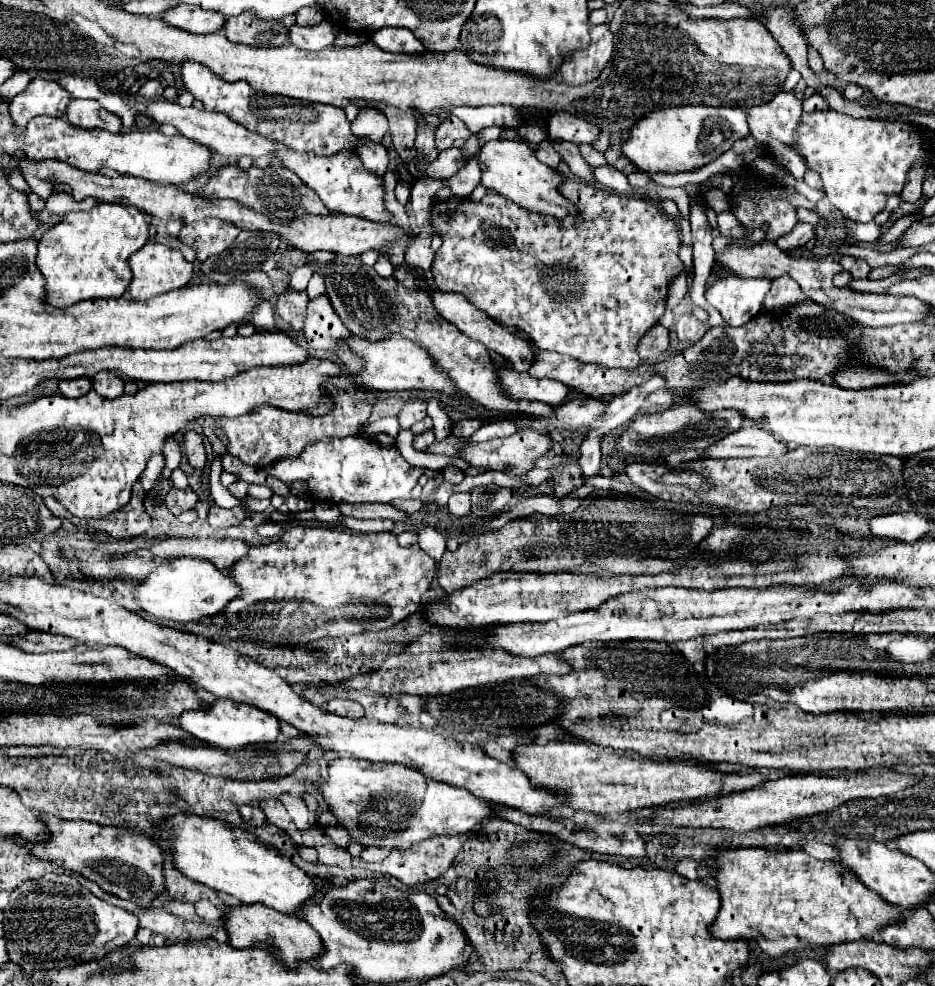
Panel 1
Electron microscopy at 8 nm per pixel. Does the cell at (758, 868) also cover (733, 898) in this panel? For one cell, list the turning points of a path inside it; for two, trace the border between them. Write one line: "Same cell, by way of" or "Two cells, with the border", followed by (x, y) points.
Same cell, by way of (746, 899)

